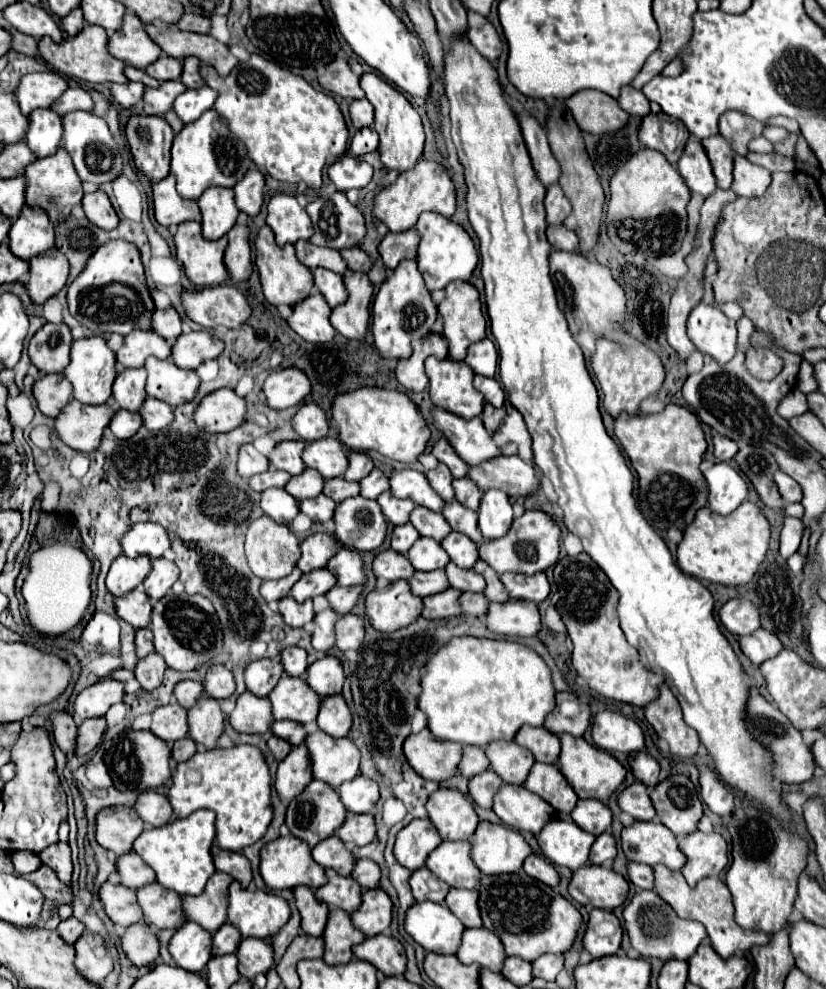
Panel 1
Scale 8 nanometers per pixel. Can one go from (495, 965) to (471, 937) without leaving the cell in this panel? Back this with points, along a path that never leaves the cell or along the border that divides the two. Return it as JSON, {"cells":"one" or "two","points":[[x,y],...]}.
{"cells":"one","points":[[487,949]]}

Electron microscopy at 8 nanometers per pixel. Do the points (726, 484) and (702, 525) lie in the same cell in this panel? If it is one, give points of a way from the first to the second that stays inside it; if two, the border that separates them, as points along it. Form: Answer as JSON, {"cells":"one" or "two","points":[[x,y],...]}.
{"cells":"two","points":[[708,506],[715,513],[727,516],[733,514],[733,511],[736,511],[737,507],[741,506],[741,503],[750,499]]}

